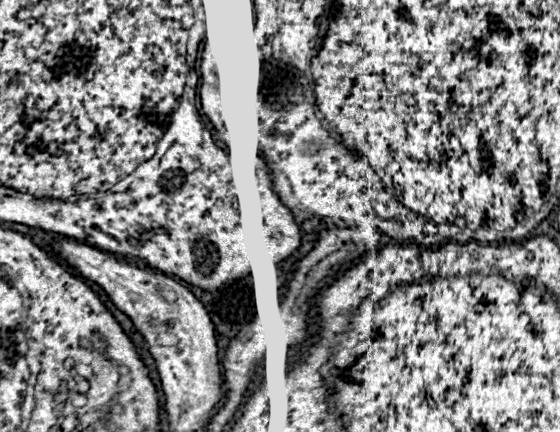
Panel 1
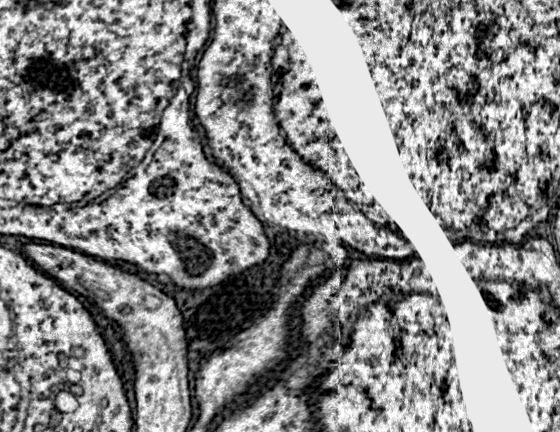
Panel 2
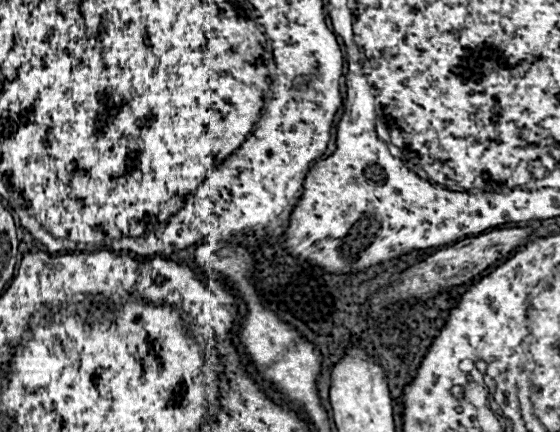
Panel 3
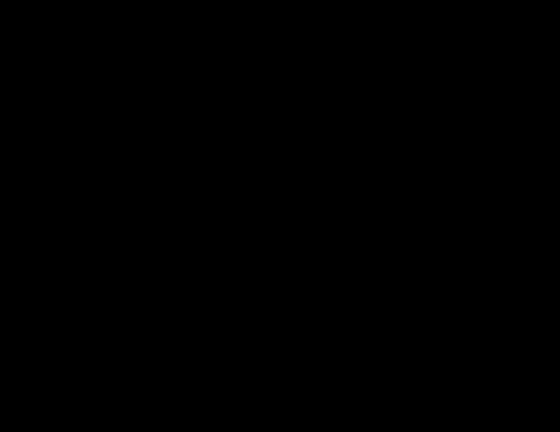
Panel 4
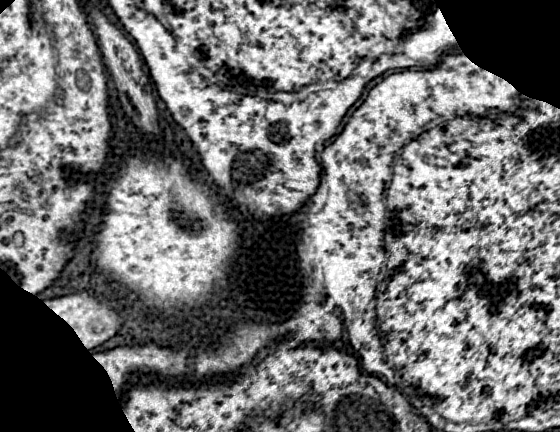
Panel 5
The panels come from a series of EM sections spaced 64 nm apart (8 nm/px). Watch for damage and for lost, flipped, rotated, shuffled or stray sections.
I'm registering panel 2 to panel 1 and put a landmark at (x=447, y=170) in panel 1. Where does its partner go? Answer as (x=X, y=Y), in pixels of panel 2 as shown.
(x=449, y=165)

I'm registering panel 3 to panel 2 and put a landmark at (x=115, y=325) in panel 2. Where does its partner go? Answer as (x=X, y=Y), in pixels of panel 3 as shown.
(x=421, y=314)

